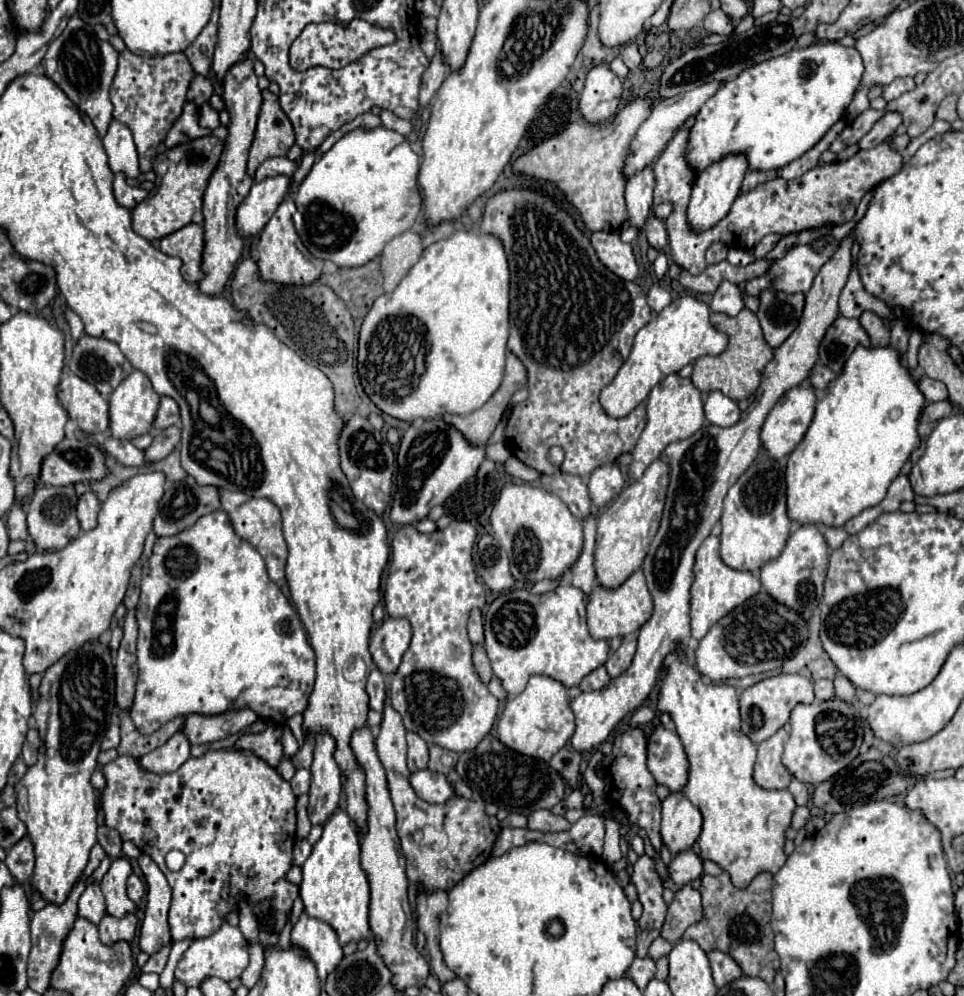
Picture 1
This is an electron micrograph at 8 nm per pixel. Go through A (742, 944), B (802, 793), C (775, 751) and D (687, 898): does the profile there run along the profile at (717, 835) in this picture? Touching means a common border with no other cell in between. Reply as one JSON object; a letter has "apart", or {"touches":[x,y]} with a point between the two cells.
{"A":{"touches":[751,879]},"B":{"touches":[792,795]},"C":{"touches":[756,782]},"D":"apart"}

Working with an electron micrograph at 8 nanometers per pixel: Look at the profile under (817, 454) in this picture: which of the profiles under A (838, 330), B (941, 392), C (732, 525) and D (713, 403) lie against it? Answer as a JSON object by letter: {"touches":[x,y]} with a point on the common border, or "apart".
{"A":{"touches":[850,354]},"B":{"touches":[921,391]},"C":{"touches":[786,495]},"D":"apart"}

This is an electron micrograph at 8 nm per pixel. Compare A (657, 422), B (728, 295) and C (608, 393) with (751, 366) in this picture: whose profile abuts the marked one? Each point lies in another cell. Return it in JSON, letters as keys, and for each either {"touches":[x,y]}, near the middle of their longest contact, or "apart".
{"A":{"touches":[696,386]},"B":{"touches":[728,314]},"C":{"touches":[717,330]}}

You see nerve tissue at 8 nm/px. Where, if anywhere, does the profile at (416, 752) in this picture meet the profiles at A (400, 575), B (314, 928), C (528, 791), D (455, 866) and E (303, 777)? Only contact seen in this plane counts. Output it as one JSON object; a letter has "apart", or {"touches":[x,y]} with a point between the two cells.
{"A":{"touches":[419,736]},"B":"apart","C":"apart","D":{"touches":[406,751]},"E":"apart"}

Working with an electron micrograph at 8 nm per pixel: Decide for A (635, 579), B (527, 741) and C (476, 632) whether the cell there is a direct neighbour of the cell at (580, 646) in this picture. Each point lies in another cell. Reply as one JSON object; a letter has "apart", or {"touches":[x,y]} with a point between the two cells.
{"A":{"touches":[587,624]},"B":{"touches":[539,674]},"C":{"touches":[483,627]}}

